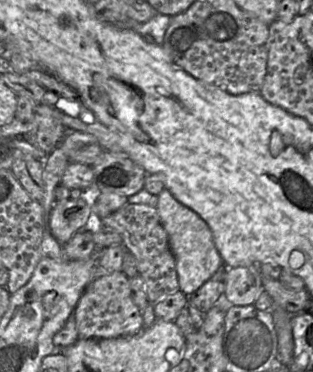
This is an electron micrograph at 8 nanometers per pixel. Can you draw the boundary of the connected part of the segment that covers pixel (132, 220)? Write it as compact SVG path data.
M127 202L110 215L97 220L97 223L105 228L112 228L121 235L125 249L136 259L138 272L144 280L150 303L156 303L179 289L175 257L169 245L168 234L155 207Z

